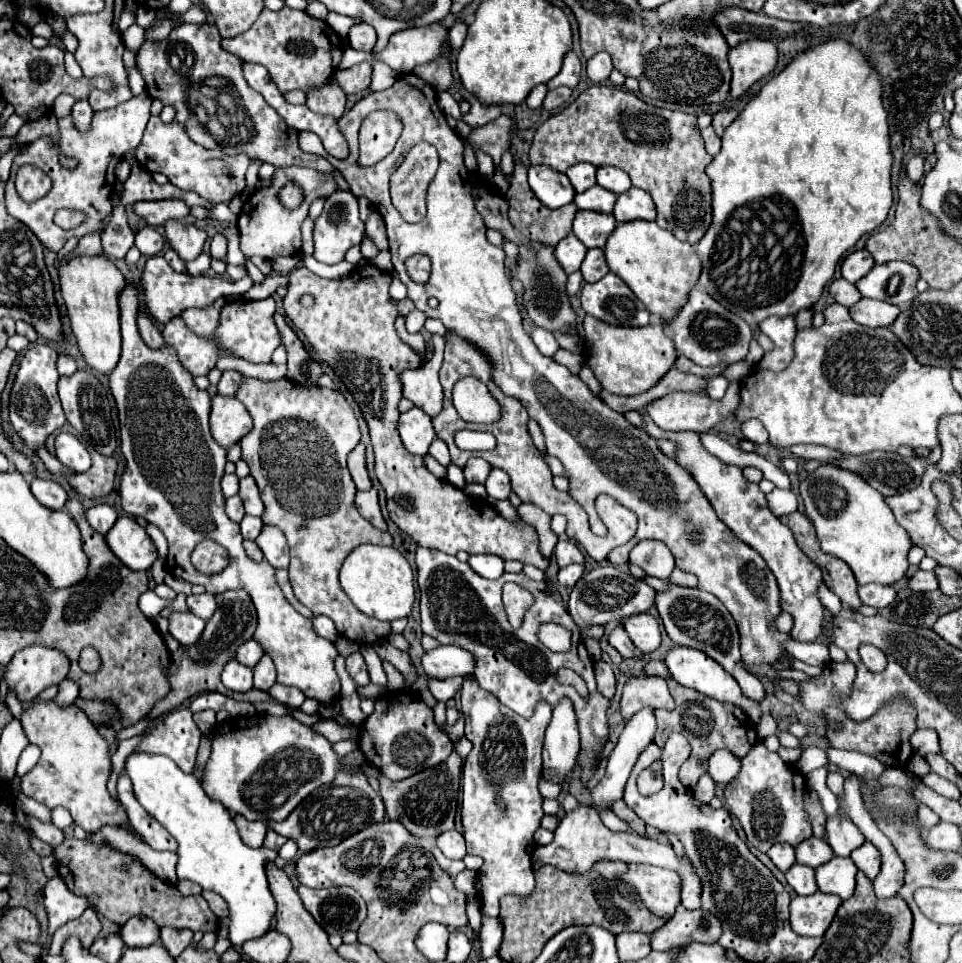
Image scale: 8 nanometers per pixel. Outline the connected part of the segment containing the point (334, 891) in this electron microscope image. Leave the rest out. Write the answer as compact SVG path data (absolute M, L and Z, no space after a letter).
M299 885L297 893L305 909L329 935L357 931L367 917L365 901L351 887L331 887L317 891Z

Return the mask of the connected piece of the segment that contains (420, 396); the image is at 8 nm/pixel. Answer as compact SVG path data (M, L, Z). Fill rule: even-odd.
M433 335L433 357L421 369L403 371L401 385L403 397L407 397L415 407L423 409L429 417L435 417L443 409L443 389L439 383L439 369L443 363L446 339Z

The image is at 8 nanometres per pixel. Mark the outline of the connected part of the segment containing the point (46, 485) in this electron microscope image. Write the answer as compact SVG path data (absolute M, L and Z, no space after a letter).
M33 479L31 481L31 493L35 495L35 499L49 507L49 509L63 509L65 501L67 501L67 493L65 489L53 481L53 479Z

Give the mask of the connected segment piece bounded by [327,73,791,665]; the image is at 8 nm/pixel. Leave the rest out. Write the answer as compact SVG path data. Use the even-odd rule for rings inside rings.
M413 73L401 75L389 89L357 101L355 107L339 119L339 129L349 141L351 155L343 161L327 155L327 161L345 177L351 185L351 193L367 197L385 219L393 271L407 287L407 297L421 313L425 313L425 317L443 321L449 333L467 339L467 343L487 357L495 385L501 387L503 395L515 397L523 403L529 417L537 421L545 435L547 453L565 465L569 473L569 493L587 511L589 525L595 535L605 535L605 531L595 531L595 527L605 527L599 515L595 515L595 499L601 493L615 497L623 507L629 507L639 515L635 537L625 545L615 547L607 555L609 563L627 563L629 551L643 539L665 543L675 557L675 567L685 573L693 573L697 577L697 589L713 593L733 615L741 635L741 657L747 665L773 665L783 659L785 651L781 645L791 637L775 629L775 617L781 613L779 587L763 557L719 521L695 479L691 479L691 475L679 467L675 459L665 457L655 439L651 439L643 429L631 427L621 413L607 407L567 367L541 355L531 337L525 333L521 311L503 265L505 253L501 247L487 241L487 227L475 209L471 195L473 185L469 183L469 171L463 165L463 139L447 125L445 115L437 107L435 91ZM375 109L395 111L403 121L403 133L395 149L385 159L371 167L359 167L357 131L367 113ZM419 141L435 145L441 163L427 191L425 219L419 223L407 223L389 201L389 177L399 167L407 151ZM415 253L431 257L433 273L427 285L417 285L405 273L405 261ZM429 297L439 299L437 309L427 305Z

